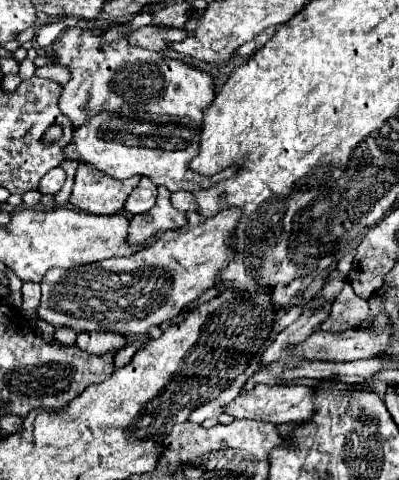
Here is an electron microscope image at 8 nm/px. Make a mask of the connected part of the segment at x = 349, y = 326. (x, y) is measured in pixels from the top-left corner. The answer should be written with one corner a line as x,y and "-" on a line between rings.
346,282
342,292
336,296
336,302
332,306
330,318
322,324
322,330
328,332
342,332
342,330
354,330
360,326
360,322
368,316
368,302
358,298
352,290
352,286

